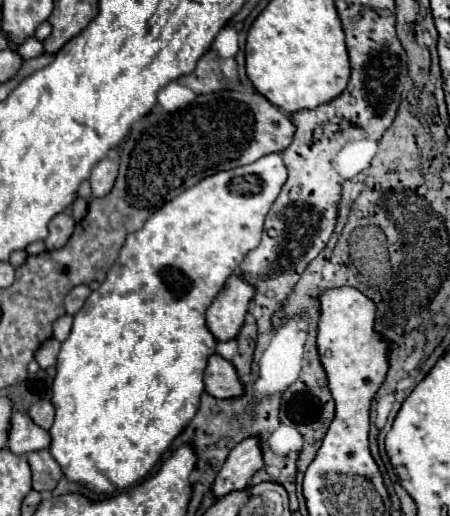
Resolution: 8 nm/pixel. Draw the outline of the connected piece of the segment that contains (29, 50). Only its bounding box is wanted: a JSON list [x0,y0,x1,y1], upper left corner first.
[17,36,45,60]

